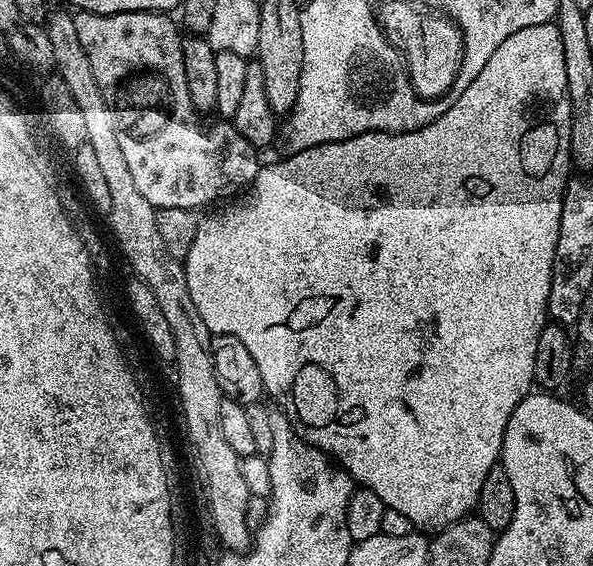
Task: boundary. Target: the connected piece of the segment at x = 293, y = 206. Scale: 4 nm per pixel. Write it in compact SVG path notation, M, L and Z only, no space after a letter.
M550 23L550 24L547 24L547 25L536 25L536 26L535 26L535 27L523 27L523 31L515 31L515 35L511 35L511 39L503 39L503 43L502 43L502 44L501 44L501 46L500 46L500 47L499 47L499 48L498 48L498 49L497 49L497 50L496 50L496 51L495 51L495 55L491 55L491 59L487 59L487 63L486 63L486 64L485 64L485 66L484 66L484 67L483 67L483 71L481 71L481 72L480 72L480 73L479 73L479 75L475 75L475 83L471 83L471 87L467 87L467 91L463 91L463 95L459 95L459 99L458 99L458 100L457 100L457 101L456 101L456 103L454 103L454 104L453 104L453 105L452 105L452 106L451 106L451 108L449 108L449 110L448 110L448 111L446 111L446 113L444 113L444 114L443 114L443 115L439 115L439 119L435 119L435 120L434 120L434 121L432 121L432 122L431 122L431 123L427 123L427 127L419 127L419 128L418 128L418 129L416 129L416 130L415 130L415 131L411 131L411 132L410 132L410 133L364 133L364 134L363 134L363 135L355 135L355 136L354 136L354 137L352 137L352 138L351 138L351 139L347 139L347 140L346 140L346 141L332 141L332 142L331 142L331 143L323 143L323 144L322 144L322 145L316 145L316 146L315 146L315 147L307 147L307 151L299 151L299 152L298 152L298 153L289 153L289 154L288 154L288 155L285 155L285 158L283 158L283 159L282 159L282 161L277 161L277 162L275 162L275 163L274 163L274 165L265 165L265 164L262 164L262 165L261 165L261 166L260 166L260 168L258 168L258 171L257 171L257 177L256 177L256 178L255 178L255 179L254 179L254 181L253 181L253 184L252 184L252 186L251 186L251 194L252 194L252 193L253 193L253 197L249 197L249 198L247 198L247 199L246 199L246 201L245 201L245 202L243 202L243 203L242 203L242 205L233 205L233 206L231 206L231 207L230 207L230 209L229 209L229 210L227 210L227 211L226 211L226 213L225 213L225 214L221 214L221 213L213 213L213 214L211 214L211 215L210 215L210 217L209 217L209 218L207 218L207 219L206 219L206 221L205 221L205 218L204 218L204 220L202 220L202 221L201 221L201 222L200 222L200 224L198 224L198 227L197 227L197 234L196 234L196 235L195 235L195 239L194 239L194 240L193 240L193 242L192 242L192 243L191 243L191 251L187 251L187 255L186 255L186 256L185 256L185 259L184 259L184 262L183 262L183 264L184 264L184 267L185 267L185 274L186 274L186 275L187 275L187 291L191 291L191 300L193 300L193 301L194 301L194 302L195 302L195 308L197 308L197 310L198 310L198 311L199 311L199 316L201 316L201 318L203 318L203 323L207 323L207 327L208 327L208 328L209 328L209 332L210 332L210 333L212 333L212 334L214 334L214 335L220 335L220 334L222 334L222 333L229 333L229 334L230 334L230 335L232 335L232 337L234 337L234 338L235 338L235 339L239 339L239 340L240 340L240 341L241 341L241 342L242 342L242 343L243 343L243 347L247 347L247 349L248 349L248 350L249 350L249 351L251 351L251 359L255 359L255 360L256 360L256 361L257 361L257 362L258 362L258 363L259 363L259 375L263 375L263 387L264 387L264 388L265 388L265 393L266 393L266 394L268 394L268 396L270 396L270 395L271 395L271 396L273 396L273 397L274 397L274 399L275 399L275 400L277 400L277 401L281 401L281 405L282 405L282 406L281 406L281 405L280 405L280 408L281 408L281 409L282 409L282 410L283 410L283 412L284 412L284 414L285 414L285 416L286 416L286 417L288 417L288 418L290 418L290 419L292 419L292 423L293 423L293 428L294 428L294 429L296 429L296 430L297 430L297 432L298 432L298 433L300 433L300 434L301 434L301 438L303 438L303 440L305 440L305 442L306 442L306 443L308 443L308 444L309 444L309 445L314 445L314 446L315 446L315 448L316 448L316 449L321 449L321 450L322 450L322 451L324 451L324 452L325 452L325 453L327 453L327 454L329 454L329 456L330 456L330 458L332 458L332 460L333 460L333 461L334 461L334 462L336 462L336 464L338 464L338 465L340 465L340 466L341 466L341 468L342 468L342 469L344 469L344 470L345 470L345 472L346 472L346 473L348 473L348 474L349 474L349 476L350 476L350 477L352 477L352 478L353 478L353 480L354 480L354 482L356 482L356 484L357 484L357 485L358 485L358 486L361 486L361 487L364 487L364 488L366 488L366 489L370 489L370 490L371 490L371 491L375 491L375 495L379 495L379 499L383 499L383 503L384 503L384 504L385 504L385 508L386 508L386 509L394 509L394 510L395 510L395 511L399 511L399 515L407 515L407 519L411 519L411 523L412 523L412 524L413 524L413 527L414 527L414 530L417 530L417 531L428 531L428 530L427 530L427 529L433 529L433 530L432 530L432 531L440 531L440 530L442 530L442 529L446 529L446 528L447 528L447 527L448 527L448 526L449 526L449 525L453 525L453 524L455 524L455 522L456 522L456 521L459 521L459 520L461 520L461 518L462 518L462 517L467 517L467 516L470 516L470 514L472 514L472 513L473 513L473 512L474 512L474 510L476 510L476 507L477 507L477 500L478 500L478 499L479 499L479 491L480 491L480 490L481 490L481 488L482 488L482 487L483 487L483 479L487 479L487 471L491 471L491 470L492 470L492 469L494 469L494 467L495 467L495 466L496 466L496 465L497 465L497 464L498 464L498 461L499 461L499 458L500 458L500 456L501 456L501 448L502 448L502 447L503 447L503 435L504 435L504 434L505 434L505 428L506 428L506 427L507 427L507 423L508 423L508 422L509 422L509 420L510 420L510 419L511 419L511 411L515 411L515 407L519 407L519 403L520 403L520 402L521 402L521 400L523 400L523 398L525 398L525 396L526 396L526 395L528 395L528 394L529 394L529 393L530 393L530 391L531 391L531 390L532 390L532 389L533 389L533 388L534 388L534 383L533 383L533 372L534 372L534 371L535 371L535 347L536 347L536 346L537 346L537 344L538 344L538 343L539 343L539 335L540 335L540 334L541 334L541 332L543 332L543 330L545 330L545 326L546 326L546 324L547 324L547 314L548 314L548 312L549 312L549 292L550 292L550 291L551 291L551 271L552 271L552 270L553 270L553 264L554 264L554 263L555 263L555 247L556 247L556 246L557 246L557 244L558 244L558 243L559 243L559 219L560 219L560 218L561 218L561 216L562 216L562 215L563 215L563 195L564 195L564 194L565 194L565 186L566 186L566 185L568 185L568 184L569 184L569 179L570 179L570 176L571 176L571 158L570 158L570 156L569 156L569 144L570 144L570 143L571 143L571 99L570 99L570 98L569 98L569 92L568 92L568 91L567 91L567 71L566 71L566 70L565 70L565 55L564 55L564 53L563 53L563 39L562 39L562 38L561 38L561 36L560 36L560 35L559 35L559 31L558 31L558 30L557 30L557 26L556 26L556 24L553 24L553 23Z

